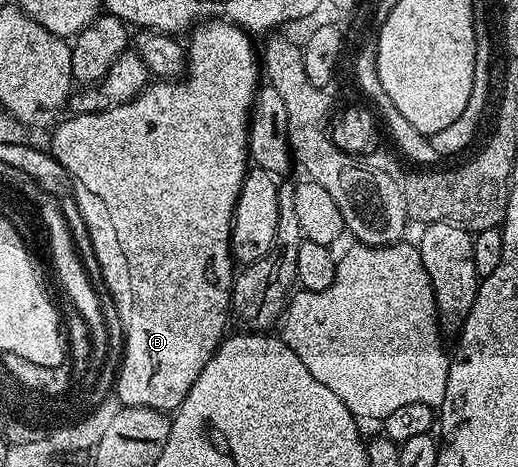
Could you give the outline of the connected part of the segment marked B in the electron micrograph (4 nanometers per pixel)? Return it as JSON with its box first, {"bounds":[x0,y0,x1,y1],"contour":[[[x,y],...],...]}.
{"bounds":[48,20,260,412],"contour":[[[206,20],[201,24],[195,25],[193,29],[189,31],[188,37],[190,37],[190,46],[188,42],[184,50],[186,54],[186,68],[184,77],[181,80],[154,80],[147,85],[145,90],[140,91],[135,98],[128,100],[124,104],[120,104],[116,108],[105,110],[104,112],[96,112],[95,114],[74,114],[73,116],[69,116],[70,118],[63,117],[61,121],[53,127],[52,133],[54,133],[54,135],[50,138],[50,146],[48,145],[49,153],[53,154],[61,169],[65,171],[66,174],[70,173],[71,176],[69,175],[69,177],[73,179],[79,187],[82,185],[88,193],[95,194],[95,196],[102,201],[102,206],[106,209],[107,216],[110,217],[110,226],[114,229],[114,238],[118,241],[119,248],[122,249],[122,258],[126,261],[126,274],[130,277],[130,314],[128,310],[128,321],[124,326],[126,332],[126,351],[122,354],[122,364],[116,379],[116,395],[118,394],[119,403],[121,403],[122,406],[147,406],[153,410],[161,410],[163,412],[173,412],[177,410],[178,405],[184,400],[184,396],[192,388],[192,384],[196,384],[196,376],[200,376],[200,372],[204,372],[204,364],[208,364],[208,360],[216,353],[219,344],[227,333],[226,314],[228,318],[232,310],[232,291],[234,289],[234,280],[236,277],[236,263],[230,253],[230,230],[234,226],[234,209],[238,203],[240,188],[242,187],[243,180],[246,179],[246,172],[248,169],[248,143],[250,141],[250,115],[252,113],[255,97],[260,89],[260,81],[258,82],[258,74],[260,78],[260,58],[256,50],[254,54],[254,46],[250,43],[250,41],[252,41],[251,35],[243,30],[242,27],[235,26],[234,23],[225,20]]]}

